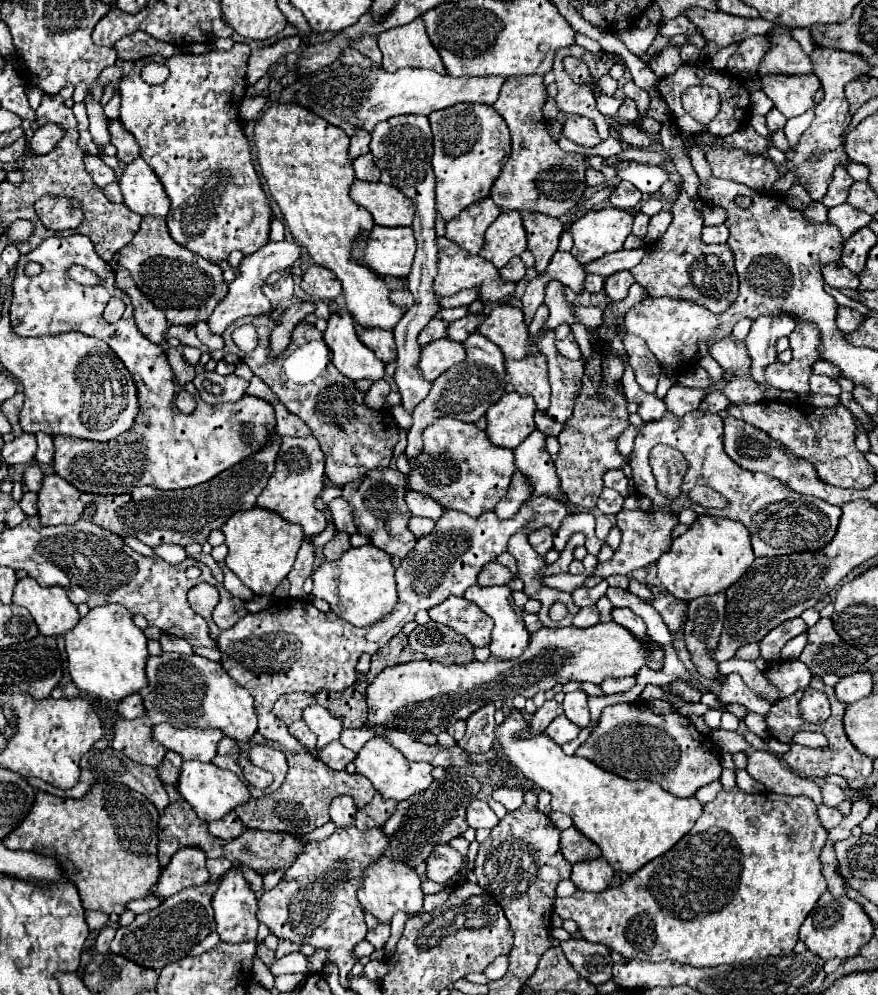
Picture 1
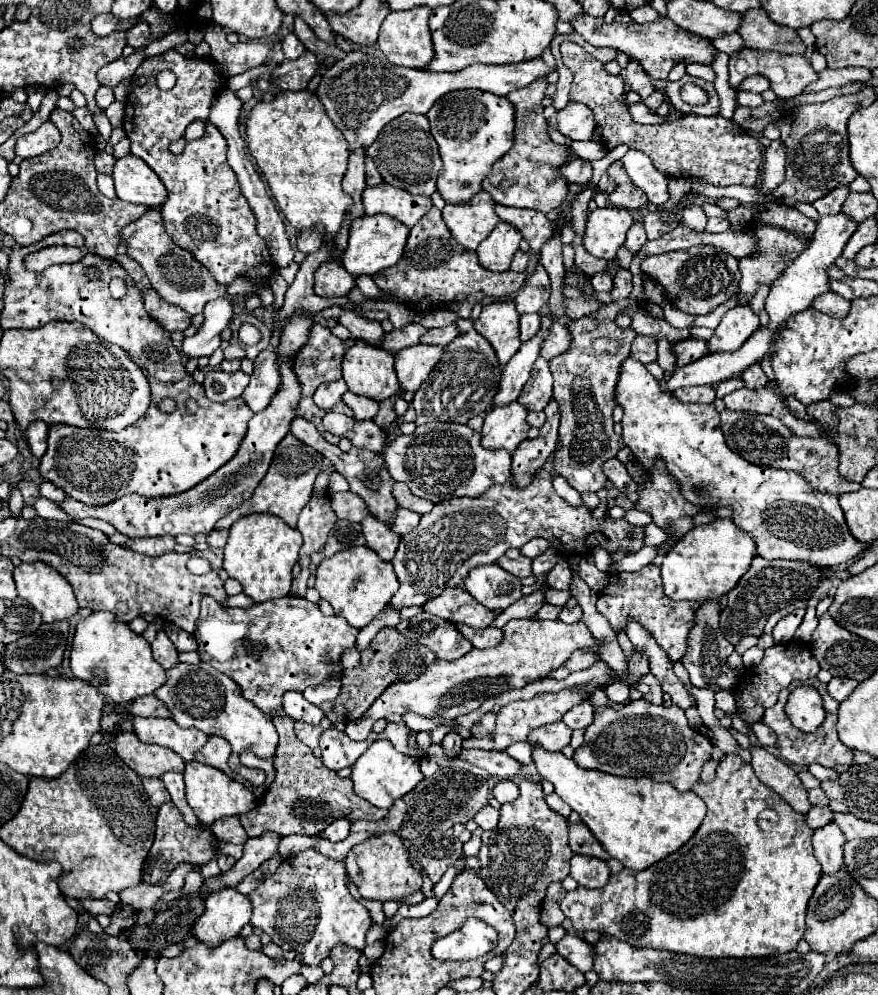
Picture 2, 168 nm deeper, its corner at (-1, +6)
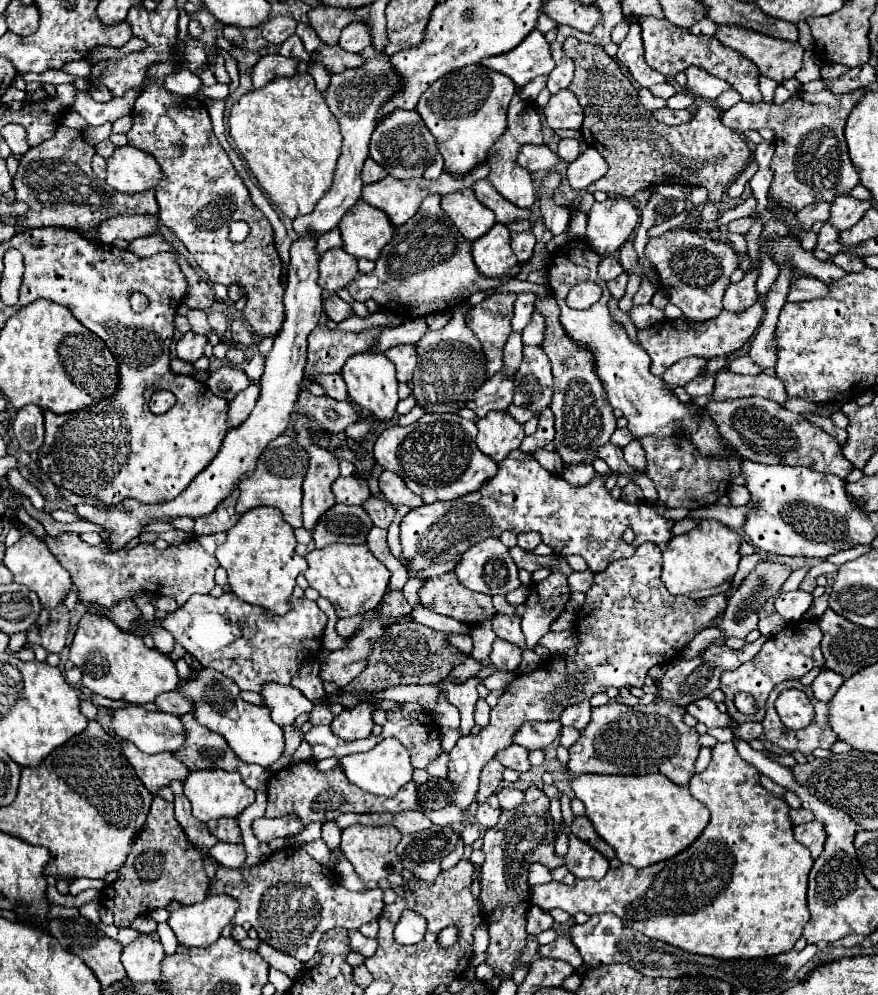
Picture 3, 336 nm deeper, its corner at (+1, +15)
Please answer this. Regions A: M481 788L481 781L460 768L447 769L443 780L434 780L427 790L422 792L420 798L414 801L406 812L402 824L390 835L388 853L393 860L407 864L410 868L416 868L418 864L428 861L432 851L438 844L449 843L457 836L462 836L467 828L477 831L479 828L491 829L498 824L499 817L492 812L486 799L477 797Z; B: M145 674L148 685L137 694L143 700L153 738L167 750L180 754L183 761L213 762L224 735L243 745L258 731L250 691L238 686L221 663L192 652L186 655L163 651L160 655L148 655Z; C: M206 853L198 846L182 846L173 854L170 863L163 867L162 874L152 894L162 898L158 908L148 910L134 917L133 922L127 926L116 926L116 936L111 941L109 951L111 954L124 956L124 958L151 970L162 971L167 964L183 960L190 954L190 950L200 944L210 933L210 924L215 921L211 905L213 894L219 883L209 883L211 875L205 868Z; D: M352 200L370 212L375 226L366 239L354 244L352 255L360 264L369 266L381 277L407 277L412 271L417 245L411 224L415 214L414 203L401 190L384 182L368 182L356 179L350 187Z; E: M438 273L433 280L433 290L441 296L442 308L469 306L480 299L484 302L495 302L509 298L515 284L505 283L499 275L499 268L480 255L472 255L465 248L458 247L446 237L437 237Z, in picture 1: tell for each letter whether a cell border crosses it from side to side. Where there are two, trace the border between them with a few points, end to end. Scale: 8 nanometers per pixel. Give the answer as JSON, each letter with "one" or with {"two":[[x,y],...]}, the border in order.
{"A":{"two":[[476,797],[464,807],[464,819],[468,826]]},"B":{"two":[[151,725],[164,722],[179,728],[189,726],[202,728],[217,727],[224,734]]},"C":{"two":[[207,882],[189,885],[162,900]]},"D":{"two":[[375,225],[408,225],[410,227]]},"E":{"two":[[441,297],[449,296],[461,289],[475,287],[479,292],[480,298]]}}

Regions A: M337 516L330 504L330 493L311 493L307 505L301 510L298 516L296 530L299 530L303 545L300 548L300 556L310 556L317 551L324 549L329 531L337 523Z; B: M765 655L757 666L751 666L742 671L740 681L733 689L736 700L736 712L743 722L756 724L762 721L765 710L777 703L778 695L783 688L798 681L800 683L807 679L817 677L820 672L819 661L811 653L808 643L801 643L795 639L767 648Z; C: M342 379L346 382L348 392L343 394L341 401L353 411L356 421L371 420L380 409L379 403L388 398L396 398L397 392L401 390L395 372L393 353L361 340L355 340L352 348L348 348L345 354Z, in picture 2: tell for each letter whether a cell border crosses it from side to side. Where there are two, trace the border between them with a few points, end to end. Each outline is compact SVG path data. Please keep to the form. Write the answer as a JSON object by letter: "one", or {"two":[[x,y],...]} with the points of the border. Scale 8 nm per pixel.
{"A":"one","B":"one","C":{"two":[[348,391],[371,397],[379,402]]}}

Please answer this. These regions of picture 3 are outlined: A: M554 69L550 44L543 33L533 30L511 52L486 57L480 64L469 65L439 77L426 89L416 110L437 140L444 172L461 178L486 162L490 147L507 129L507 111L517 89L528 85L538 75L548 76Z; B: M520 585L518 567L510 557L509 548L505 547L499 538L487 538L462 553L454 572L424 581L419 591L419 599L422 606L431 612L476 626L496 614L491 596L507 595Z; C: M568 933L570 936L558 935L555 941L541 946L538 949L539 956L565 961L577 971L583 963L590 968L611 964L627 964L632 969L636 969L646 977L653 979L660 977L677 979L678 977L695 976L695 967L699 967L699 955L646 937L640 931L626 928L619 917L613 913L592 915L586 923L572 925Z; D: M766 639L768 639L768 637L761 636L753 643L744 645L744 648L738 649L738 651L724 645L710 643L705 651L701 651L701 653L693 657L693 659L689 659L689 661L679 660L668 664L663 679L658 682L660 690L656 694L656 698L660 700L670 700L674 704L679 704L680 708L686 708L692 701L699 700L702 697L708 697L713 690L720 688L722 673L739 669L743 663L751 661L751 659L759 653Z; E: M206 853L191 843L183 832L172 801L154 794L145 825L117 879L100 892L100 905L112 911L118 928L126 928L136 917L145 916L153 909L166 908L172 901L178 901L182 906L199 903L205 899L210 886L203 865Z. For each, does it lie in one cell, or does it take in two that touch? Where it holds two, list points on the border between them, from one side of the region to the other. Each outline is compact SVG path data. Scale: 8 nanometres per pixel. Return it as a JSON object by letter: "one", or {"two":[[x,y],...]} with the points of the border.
{"A":{"two":[[480,63],[484,68],[504,74],[517,88]]},"B":{"two":[[454,571],[456,578],[465,586],[490,596]]},"C":{"two":[[570,936],[570,940],[584,962]]},"D":"one","E":"one"}

